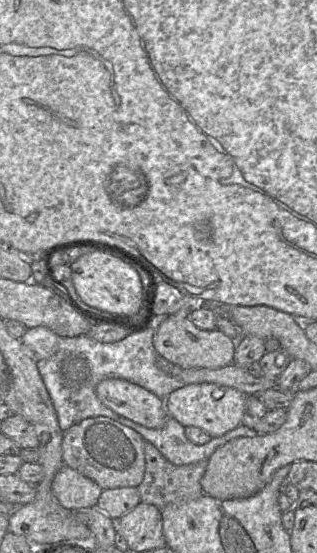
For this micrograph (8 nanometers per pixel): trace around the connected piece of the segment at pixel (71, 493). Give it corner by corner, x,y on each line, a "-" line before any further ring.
67,465
58,470
52,482
54,496
69,510
87,510
95,507
102,491
95,481

